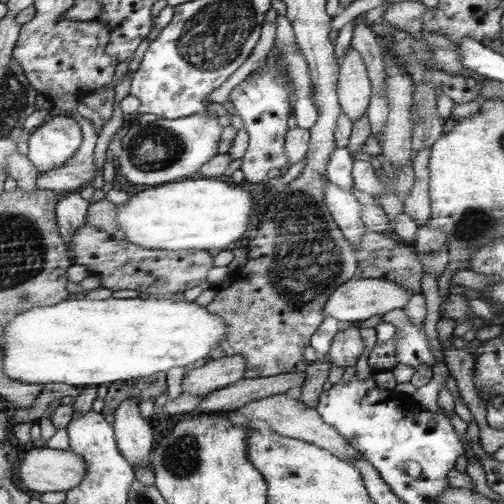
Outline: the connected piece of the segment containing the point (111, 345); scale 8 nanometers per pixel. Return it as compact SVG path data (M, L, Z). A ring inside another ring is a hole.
M150 296L146 299L110 297L104 300L84 297L35 306L21 312L8 323L2 344L5 348L5 369L13 379L27 383L64 383L82 388L144 379L158 372L166 373L174 367L197 366L210 359L210 352L218 348L227 330L227 324L221 316L195 301L174 301L166 296Z

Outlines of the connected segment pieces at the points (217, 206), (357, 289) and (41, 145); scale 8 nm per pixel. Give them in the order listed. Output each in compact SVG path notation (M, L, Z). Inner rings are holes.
M198 178L198 180L182 180L182 182L170 182L170 184L162 184L162 186L154 186L154 188L148 188L148 190L142 190L138 194L134 194L132 198L128 199L126 203L122 205L116 205L116 220L119 224L119 229L124 232L126 240L142 246L142 248L162 249L171 251L188 251L188 248L194 248L194 250L224 250L224 248L232 248L238 240L242 240L244 232L248 230L248 224L250 224L250 216L254 212L254 198L250 192L242 189L241 184L234 184L228 179L224 178Z
M355 276L341 287L338 287L337 290L329 296L329 300L325 304L324 313L349 323L368 320L372 315L384 315L388 314L389 311L404 308L413 294L415 294L413 290L405 289L401 285L394 284L394 282L390 280L358 278Z
M52 117L36 128L28 140L27 158L42 173L62 168L82 144L82 130L72 118Z

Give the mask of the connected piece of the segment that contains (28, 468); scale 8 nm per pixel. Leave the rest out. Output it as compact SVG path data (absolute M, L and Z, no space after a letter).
M36 447L18 463L18 478L30 491L64 492L76 488L85 479L88 465L70 449Z

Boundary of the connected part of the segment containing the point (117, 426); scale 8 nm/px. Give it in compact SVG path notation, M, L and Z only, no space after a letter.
M126 399L120 407L116 408L116 411L114 411L112 414L114 417L113 428L116 430L116 441L121 451L121 455L125 456L126 460L128 460L133 466L143 466L145 462L150 461L150 467L152 467L151 451L152 441L154 440L152 437L152 426L150 426L150 424L146 422L144 418L142 418L138 405L139 404L134 399Z

